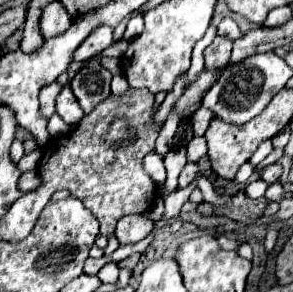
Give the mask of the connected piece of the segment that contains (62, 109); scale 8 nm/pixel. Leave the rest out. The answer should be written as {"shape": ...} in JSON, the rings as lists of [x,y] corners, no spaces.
{"shape":[[[63,86],[61,94],[57,96],[57,114],[63,118],[63,122],[67,122],[69,126],[75,126],[75,122],[79,122],[79,118],[83,118],[83,110],[77,104],[77,100],[73,98],[73,92],[67,86]]]}

